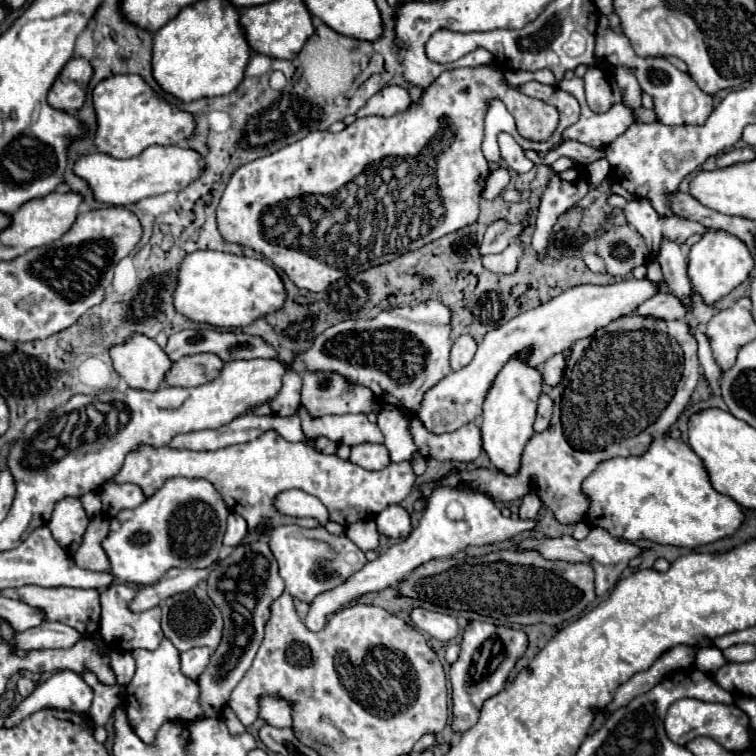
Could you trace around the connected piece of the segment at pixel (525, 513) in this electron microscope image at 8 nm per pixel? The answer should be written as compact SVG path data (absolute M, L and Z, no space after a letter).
M528 493L528 495L524 497L524 501L522 501L522 505L520 505L518 515L520 515L520 517L536 517L538 511L540 511L540 507L542 507L542 501L538 499L538 495Z

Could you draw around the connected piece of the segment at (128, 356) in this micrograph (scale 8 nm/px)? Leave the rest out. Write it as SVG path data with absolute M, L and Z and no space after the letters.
M136 335L128 343L112 347L110 357L118 375L132 387L142 391L156 391L166 383L166 373L172 367L168 355L156 345L156 341Z

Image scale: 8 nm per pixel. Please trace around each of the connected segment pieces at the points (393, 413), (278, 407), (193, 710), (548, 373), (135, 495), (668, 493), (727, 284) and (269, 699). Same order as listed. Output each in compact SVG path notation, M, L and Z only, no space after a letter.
M380 405L376 407L376 417L378 417L378 427L384 435L384 447L390 453L390 461L412 463L414 455L418 453L418 447L412 439L406 413L396 409L394 405Z
M288 369L286 377L284 377L284 385L282 391L276 395L276 401L270 403L274 415L292 415L296 413L296 409L300 407L300 387L302 387L302 379L294 369Z
M164 639L156 651L136 649L132 651L136 661L136 675L128 683L124 699L126 699L126 713L134 733L148 745L154 743L158 729L168 721L198 721L204 717L204 709L200 703L200 687L196 681L184 677L180 673L180 653L178 649Z
M562 355L550 357L544 363L544 367L542 367L542 379L544 379L544 383L558 385L562 381L562 375L564 375L564 365L566 365L566 361L564 361Z
M106 483L100 489L100 499L102 499L102 511L108 517L114 517L120 509L132 509L132 507L140 505L146 497L144 497L144 493L138 485L132 485L132 483L124 483L124 485Z
M670 437L652 441L642 457L602 461L582 483L582 491L590 497L586 523L590 527L602 527L612 537L628 543L652 541L696 549L732 537L744 523L740 505L712 489L708 471L690 445Z
M720 231L706 233L696 245L692 245L688 255L688 277L692 283L692 291L700 295L700 299L708 305L718 303L742 281L746 281L752 267L754 259L748 253L746 245L742 241L736 241L736 237L732 237L730 233L720 233Z
M262 695L258 699L258 715L270 725L292 727L292 703L278 695Z

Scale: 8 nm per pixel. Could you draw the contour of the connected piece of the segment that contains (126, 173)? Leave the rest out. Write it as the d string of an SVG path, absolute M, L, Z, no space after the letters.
M152 145L140 155L130 157L130 159L116 159L108 153L90 153L76 161L74 171L90 183L94 197L98 201L128 207L146 197L162 195L168 191L178 193L186 189L204 173L204 167L202 167L202 155L190 147Z

